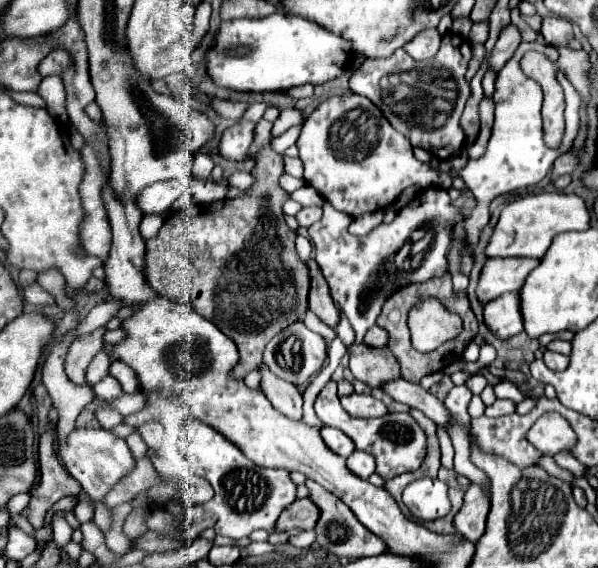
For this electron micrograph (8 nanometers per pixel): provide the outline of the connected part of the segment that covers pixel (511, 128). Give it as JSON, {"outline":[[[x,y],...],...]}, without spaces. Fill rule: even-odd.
{"outline":[[[522,43],[518,47],[518,51],[512,55],[512,59],[506,61],[506,65],[498,71],[498,77],[495,80],[495,89],[492,99],[495,105],[494,129],[492,129],[492,137],[488,143],[488,151],[484,157],[476,159],[476,161],[468,161],[458,173],[450,173],[452,181],[456,177],[460,177],[472,191],[472,195],[476,197],[476,207],[472,209],[472,213],[468,215],[468,219],[464,221],[464,239],[468,241],[470,247],[476,247],[480,231],[484,229],[486,221],[488,221],[488,203],[502,195],[502,193],[510,193],[514,189],[520,187],[528,187],[528,185],[536,185],[540,183],[546,173],[550,171],[552,163],[558,159],[558,155],[570,151],[574,137],[578,133],[578,125],[580,125],[580,95],[576,93],[576,89],[568,83],[568,79],[564,77],[562,71],[556,73],[558,83],[564,89],[566,95],[566,111],[564,111],[564,119],[566,119],[566,129],[564,129],[564,137],[562,137],[562,145],[558,149],[550,149],[544,143],[544,127],[542,127],[542,87],[524,75],[524,71],[520,69],[520,59],[526,51],[540,51],[544,53],[550,61],[558,59],[558,51],[552,45],[542,45],[542,43]]]}

